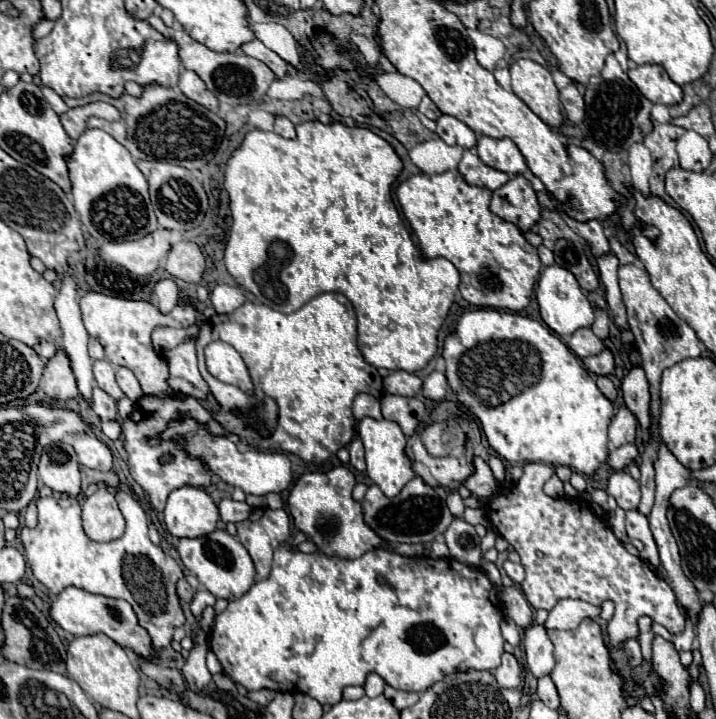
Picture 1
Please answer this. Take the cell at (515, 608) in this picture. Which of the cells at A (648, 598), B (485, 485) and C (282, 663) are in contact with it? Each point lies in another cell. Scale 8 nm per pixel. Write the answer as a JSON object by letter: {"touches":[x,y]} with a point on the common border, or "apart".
{"A":{"touches":[526,598]},"B":"apart","C":{"touches":[501,602]}}

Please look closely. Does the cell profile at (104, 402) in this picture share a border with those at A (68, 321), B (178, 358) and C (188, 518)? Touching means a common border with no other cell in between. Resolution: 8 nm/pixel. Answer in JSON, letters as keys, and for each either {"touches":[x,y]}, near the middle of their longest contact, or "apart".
{"A":{"touches":[92,395]},"B":"apart","C":"apart"}

